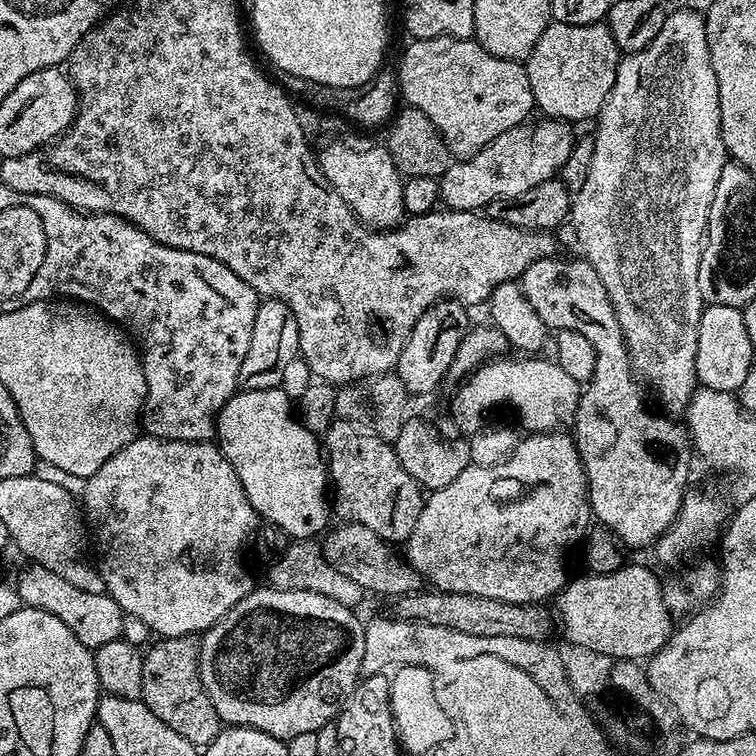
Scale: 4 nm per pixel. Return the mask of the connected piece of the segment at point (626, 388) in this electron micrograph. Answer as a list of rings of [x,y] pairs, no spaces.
[[[555,255],[534,262],[519,276],[518,283],[530,306],[538,310],[538,318],[546,321],[549,329],[578,330],[578,334],[586,334],[588,341],[594,342],[594,374],[583,385],[574,417],[576,449],[582,458],[584,473],[588,479],[588,506],[591,515],[595,519],[597,516],[600,519],[597,521],[603,527],[609,528],[625,549],[644,548],[647,544],[649,547],[655,545],[656,539],[672,524],[689,487],[688,463],[694,457],[694,452],[690,447],[688,430],[683,423],[675,424],[671,415],[661,414],[659,411],[651,412],[648,409],[648,404],[644,401],[645,385],[638,379],[636,369],[632,367],[622,326],[618,326],[614,306],[610,302],[606,286],[602,286],[602,278],[598,278],[598,270],[594,270],[592,263],[583,258],[560,259],[559,255]]]

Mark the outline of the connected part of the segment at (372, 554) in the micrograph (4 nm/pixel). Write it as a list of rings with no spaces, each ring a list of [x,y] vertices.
[[[344,522],[339,526],[341,528],[333,527],[322,540],[324,558],[334,570],[350,578],[351,582],[357,583],[368,594],[377,592],[380,596],[395,598],[421,591],[422,578],[401,553],[399,556],[392,549],[395,547],[389,541],[374,534],[374,530],[366,530],[366,526],[361,524]]]

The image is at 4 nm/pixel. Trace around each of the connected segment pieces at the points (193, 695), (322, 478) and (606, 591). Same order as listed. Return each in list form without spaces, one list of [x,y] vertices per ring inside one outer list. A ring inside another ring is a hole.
[[[165,636],[143,653],[140,699],[170,730],[182,734],[197,750],[203,750],[220,737],[222,721],[200,677],[200,641],[196,636]]]
[[[283,388],[237,391],[224,403],[216,418],[214,440],[220,453],[228,459],[230,466],[234,466],[242,482],[242,490],[246,490],[246,498],[261,521],[286,530],[289,538],[316,538],[329,527],[330,496],[324,491],[329,491],[330,477],[322,455],[322,444],[317,433],[306,430],[294,415],[293,401]]]
[[[625,563],[610,574],[583,575],[569,579],[558,593],[558,624],[564,627],[567,643],[589,647],[614,661],[640,662],[653,656],[672,637],[674,623],[664,601],[664,588],[646,565]]]

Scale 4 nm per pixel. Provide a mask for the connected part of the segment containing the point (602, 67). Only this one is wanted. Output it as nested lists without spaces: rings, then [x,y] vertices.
[[[561,20],[555,21],[542,30],[542,38],[532,47],[526,67],[530,78],[532,103],[540,108],[545,117],[577,122],[599,117],[602,106],[614,86],[616,71],[620,65],[622,53],[614,42],[614,34],[610,34],[607,23],[599,24],[567,24]]]

